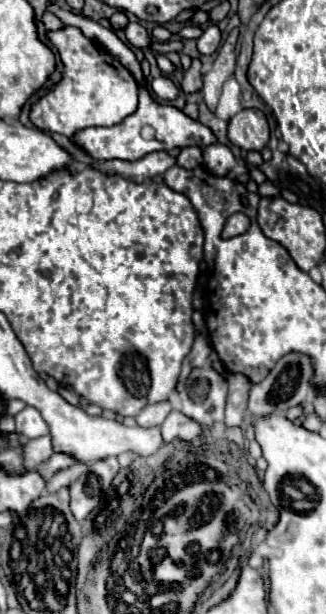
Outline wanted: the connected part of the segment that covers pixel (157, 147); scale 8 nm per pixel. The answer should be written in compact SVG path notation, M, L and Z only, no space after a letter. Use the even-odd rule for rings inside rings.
M144 59L141 62L141 68L144 75L143 83L139 87L139 109L135 115L129 115L123 123L113 125L113 127L89 127L83 129L75 135L75 141L93 157L93 159L123 159L123 161L135 161L145 157L147 153L153 151L169 151L173 147L205 147L215 143L217 139L213 137L211 129L201 125L199 121L187 117L183 111L179 111L173 105L161 105L153 99L151 91L148 89L147 77L150 75L149 62Z

